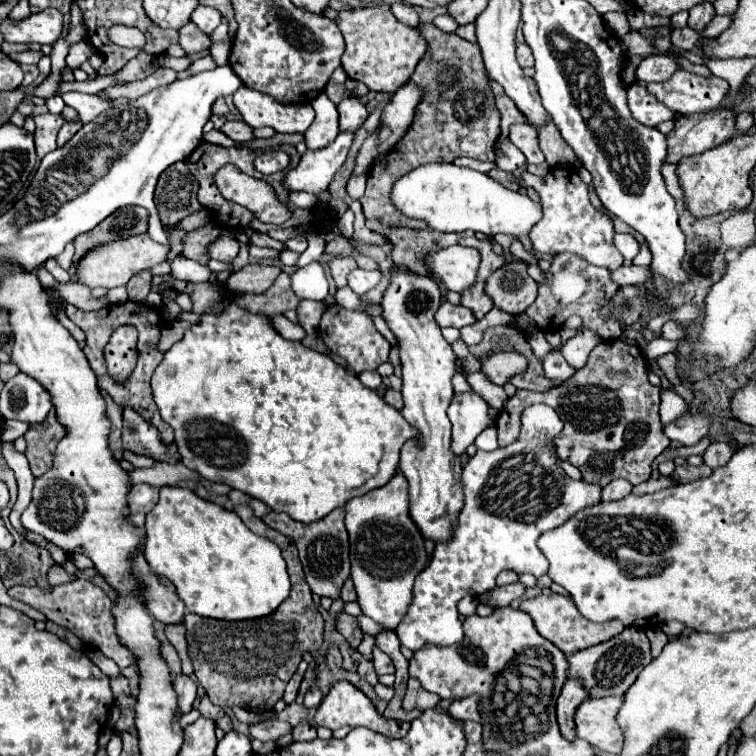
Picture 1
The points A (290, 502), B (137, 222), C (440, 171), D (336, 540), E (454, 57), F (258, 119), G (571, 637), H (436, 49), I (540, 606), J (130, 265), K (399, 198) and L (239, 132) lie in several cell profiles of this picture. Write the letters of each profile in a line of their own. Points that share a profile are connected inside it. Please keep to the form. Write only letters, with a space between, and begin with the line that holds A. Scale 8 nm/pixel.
A
B
C K
D
E H
F
G I
J
L

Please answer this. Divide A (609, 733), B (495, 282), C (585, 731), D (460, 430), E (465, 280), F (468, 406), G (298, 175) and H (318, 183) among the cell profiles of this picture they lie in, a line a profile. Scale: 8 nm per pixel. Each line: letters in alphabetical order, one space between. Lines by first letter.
A C
B
D F
E
G H

